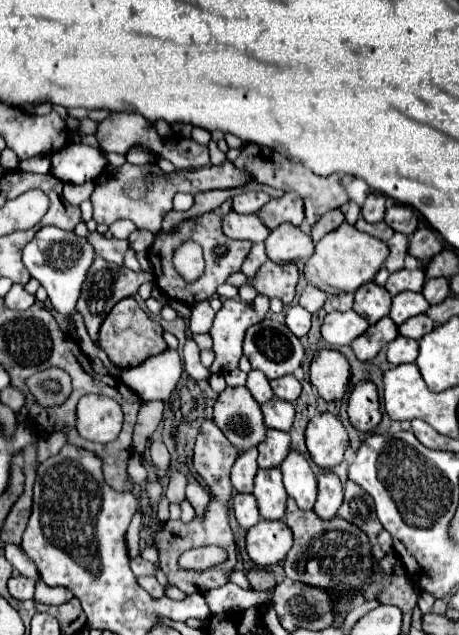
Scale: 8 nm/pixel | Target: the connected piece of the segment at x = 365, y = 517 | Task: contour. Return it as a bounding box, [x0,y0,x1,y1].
[339,480,383,542]

